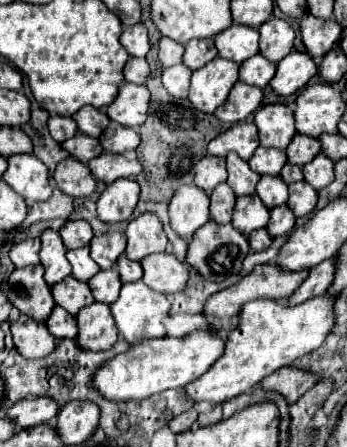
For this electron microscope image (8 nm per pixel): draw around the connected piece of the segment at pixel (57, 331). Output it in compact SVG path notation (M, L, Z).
M55 306L55 310L51 312L49 320L47 320L47 328L49 332L57 338L57 340L63 340L63 338L77 338L77 320L75 316L71 316L69 312L65 312L61 306Z

